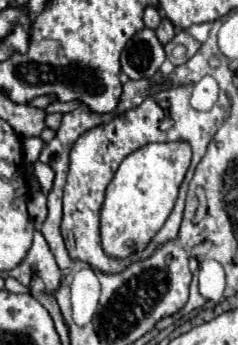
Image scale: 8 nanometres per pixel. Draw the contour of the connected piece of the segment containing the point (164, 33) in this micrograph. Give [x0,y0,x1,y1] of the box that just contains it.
[156,17,176,45]

